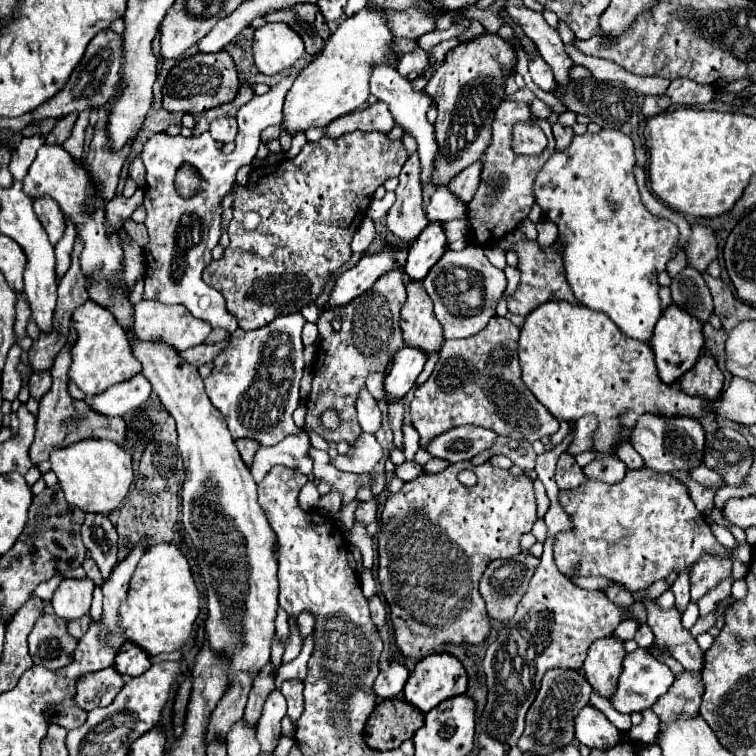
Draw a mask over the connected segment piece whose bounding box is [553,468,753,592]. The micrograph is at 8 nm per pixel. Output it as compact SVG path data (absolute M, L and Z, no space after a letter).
M649 468L627 470L625 478L617 484L587 480L579 488L561 490L559 504L571 516L571 530L559 532L553 542L555 564L565 576L573 574L575 564L579 564L579 576L605 576L631 592L639 592L649 588L655 580L667 578L671 572L679 574L692 567L705 552L713 552L719 556L727 552L731 558L739 558L743 564L749 564L753 556L753 548L749 544L737 546L735 552L723 548L711 534L701 512L691 502L687 488L669 474L655 474L655 470Z

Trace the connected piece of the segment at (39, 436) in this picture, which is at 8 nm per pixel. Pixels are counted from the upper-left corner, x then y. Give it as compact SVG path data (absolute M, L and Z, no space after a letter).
M71 330L69 344L57 354L57 358L53 362L53 368L51 368L51 378L53 378L51 390L39 402L35 440L33 440L31 448L29 448L29 458L31 458L33 464L41 464L41 462L49 460L51 450L65 448L65 446L75 444L75 442L85 440L85 438L107 438L107 440L117 442L117 444L123 444L123 440L125 440L125 422L123 422L123 418L119 418L119 416L115 416L115 418L101 416L101 414L89 410L89 406L83 400L73 400L69 396L69 392L67 392L67 384L69 384L67 370L69 370L69 364L71 364L69 350L71 350L73 338L75 338L75 334Z

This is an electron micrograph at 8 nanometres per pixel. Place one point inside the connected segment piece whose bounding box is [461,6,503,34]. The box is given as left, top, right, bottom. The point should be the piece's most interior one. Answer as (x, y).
(491, 22)

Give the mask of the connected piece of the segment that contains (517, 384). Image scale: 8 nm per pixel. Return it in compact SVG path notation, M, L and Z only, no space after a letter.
M493 316L477 336L443 342L433 374L415 390L411 402L411 420L421 436L421 444L427 444L435 436L461 424L483 426L495 430L499 436L529 442L541 440L559 430L559 422L551 418L521 380L517 340L519 328L507 318Z

